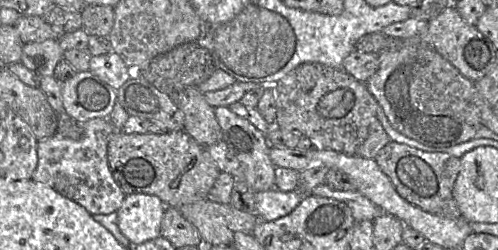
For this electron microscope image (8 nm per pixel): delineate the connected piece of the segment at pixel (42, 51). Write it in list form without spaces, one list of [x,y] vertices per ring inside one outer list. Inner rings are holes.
[[[57,40],[26,43],[20,63],[38,77],[53,76],[54,69],[63,59],[64,51]]]

